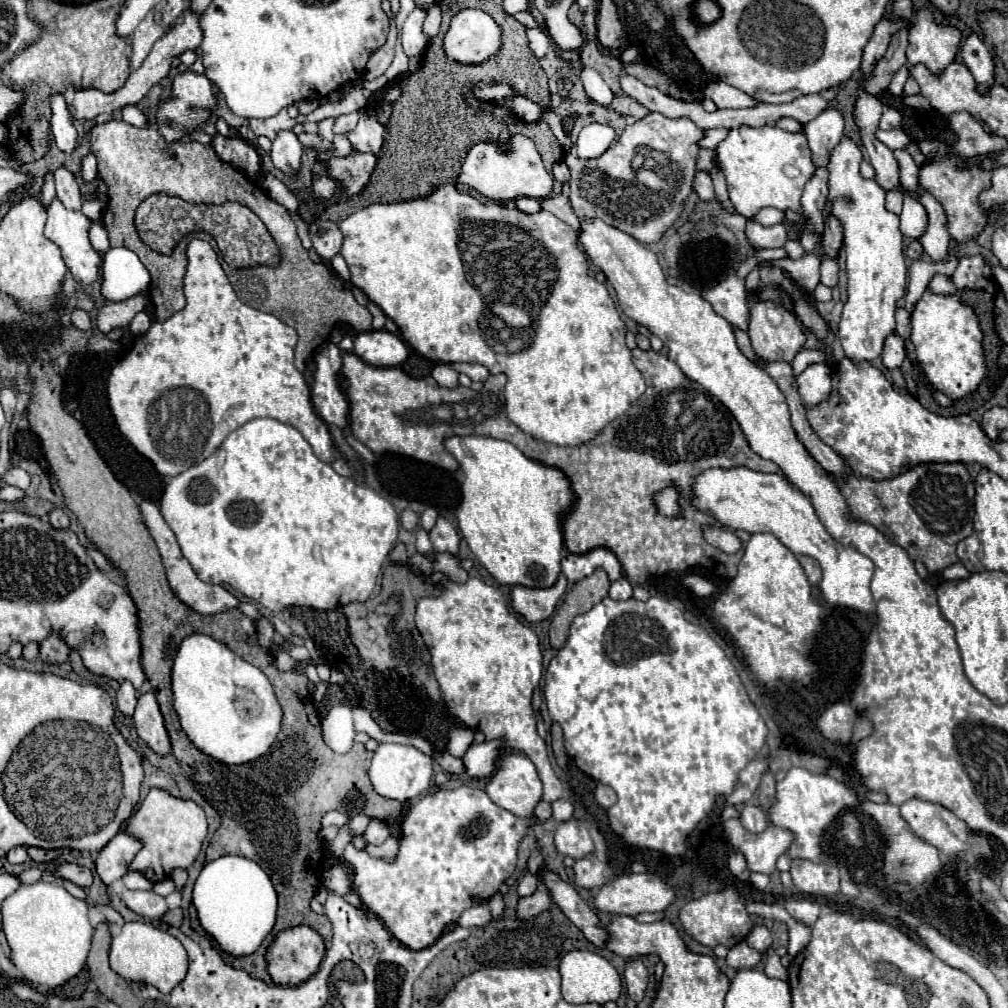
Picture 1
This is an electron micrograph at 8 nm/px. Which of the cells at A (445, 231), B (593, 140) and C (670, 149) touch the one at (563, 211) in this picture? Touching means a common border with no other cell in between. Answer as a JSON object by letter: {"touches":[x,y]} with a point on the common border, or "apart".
{"A":{"touches":[559,218]},"B":"apart","C":{"touches":[571,209]}}

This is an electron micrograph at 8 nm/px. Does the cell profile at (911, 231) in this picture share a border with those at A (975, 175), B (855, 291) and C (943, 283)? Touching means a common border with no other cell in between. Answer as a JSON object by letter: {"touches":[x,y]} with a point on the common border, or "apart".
{"A":{"touches":[911,196]},"B":{"touches":[899,226]},"C":"apart"}

